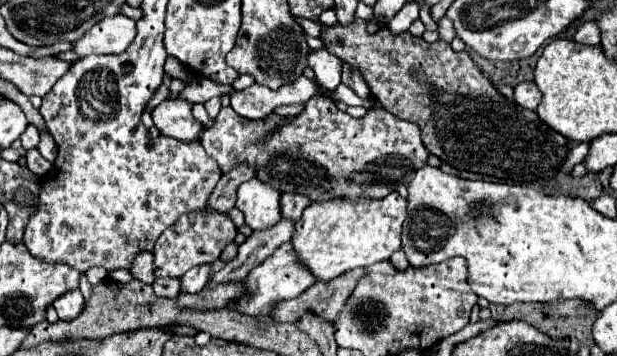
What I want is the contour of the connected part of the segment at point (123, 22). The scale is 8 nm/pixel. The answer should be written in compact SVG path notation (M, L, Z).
M126 16L102 18L94 24L82 40L74 42L74 52L80 56L90 54L122 54L136 36L136 22Z

